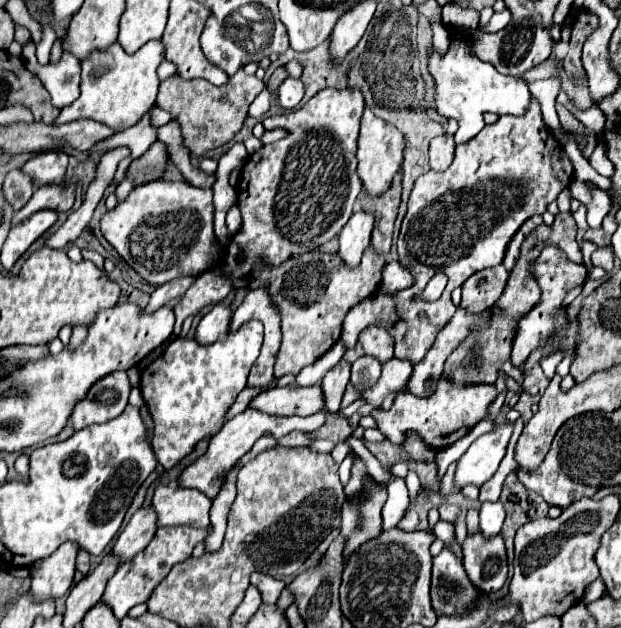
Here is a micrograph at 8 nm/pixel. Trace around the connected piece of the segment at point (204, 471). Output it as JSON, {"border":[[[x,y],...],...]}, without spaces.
{"border":[[[246,409],[240,415],[236,415],[234,419],[230,419],[230,421],[224,423],[224,427],[212,437],[210,447],[206,449],[206,453],[202,457],[198,457],[194,463],[190,463],[182,471],[182,475],[178,477],[178,483],[182,487],[196,487],[196,489],[200,489],[202,493],[206,493],[208,497],[214,499],[216,493],[218,493],[218,489],[220,489],[220,485],[222,485],[222,481],[224,481],[224,477],[226,477],[226,473],[230,471],[230,467],[242,455],[246,455],[252,449],[252,445],[256,443],[256,439],[260,439],[266,431],[270,431],[276,439],[280,439],[280,437],[284,437],[290,431],[314,431],[322,423],[324,423],[322,411],[320,413],[314,413],[310,417],[296,417],[296,415],[294,417],[274,417],[274,415],[260,413],[256,409]]]}

